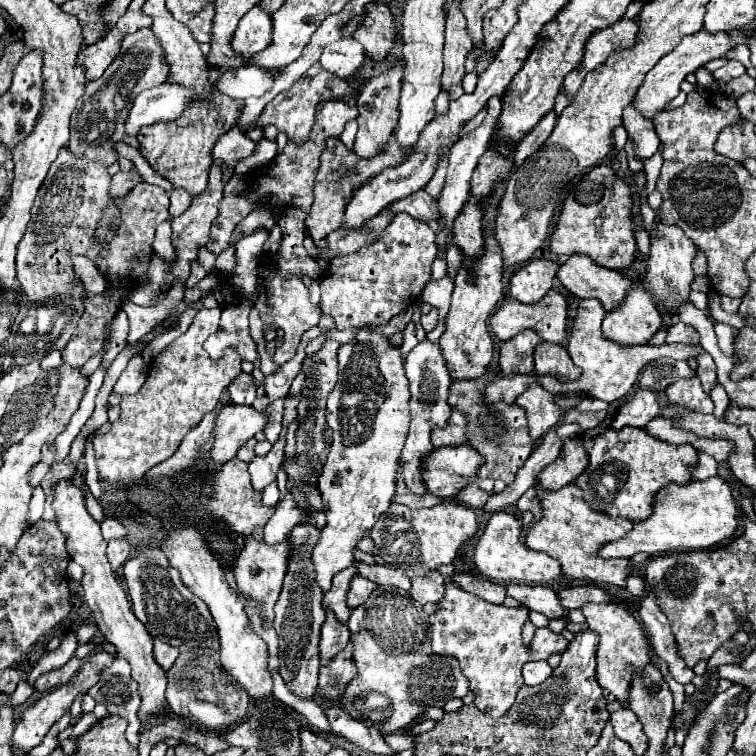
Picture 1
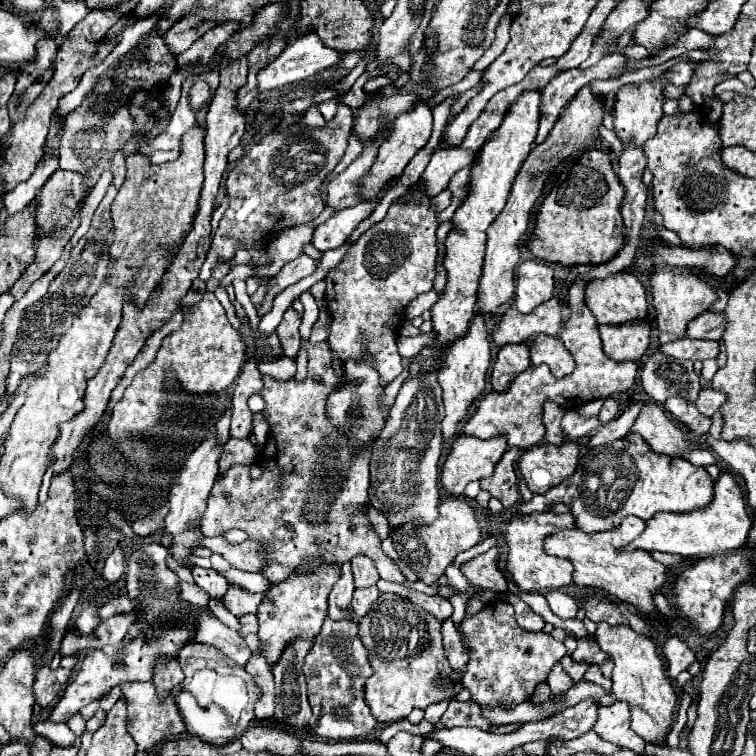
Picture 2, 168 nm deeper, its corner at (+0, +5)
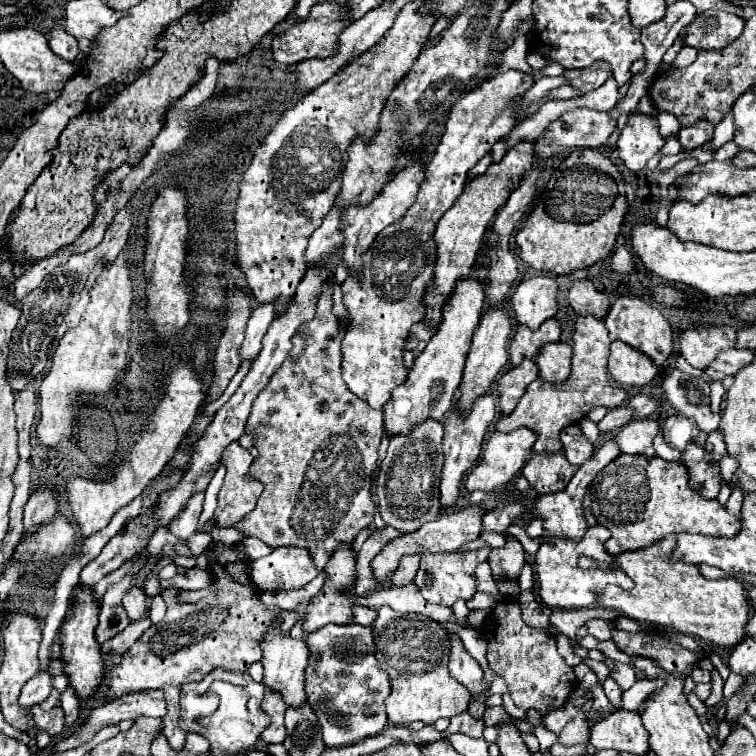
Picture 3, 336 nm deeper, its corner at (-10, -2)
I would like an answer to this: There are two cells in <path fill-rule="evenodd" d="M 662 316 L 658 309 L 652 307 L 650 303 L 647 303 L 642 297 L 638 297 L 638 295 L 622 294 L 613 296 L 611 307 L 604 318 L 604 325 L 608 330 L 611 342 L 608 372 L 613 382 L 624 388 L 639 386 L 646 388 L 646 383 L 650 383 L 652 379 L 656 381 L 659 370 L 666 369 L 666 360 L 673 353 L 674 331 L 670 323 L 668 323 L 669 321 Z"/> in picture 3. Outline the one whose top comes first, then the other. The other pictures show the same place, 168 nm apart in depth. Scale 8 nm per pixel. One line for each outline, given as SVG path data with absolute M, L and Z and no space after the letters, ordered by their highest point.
M622 294L613 296L611 307L604 318L604 325L608 330L610 342L616 340L628 343L635 349L648 355L659 369L666 369L668 357L673 353L674 331L669 321L662 317L662 313L638 295Z
M616 340L611 342L608 357L608 372L611 380L624 388L643 387L652 379L656 381L659 367L645 355L628 343Z

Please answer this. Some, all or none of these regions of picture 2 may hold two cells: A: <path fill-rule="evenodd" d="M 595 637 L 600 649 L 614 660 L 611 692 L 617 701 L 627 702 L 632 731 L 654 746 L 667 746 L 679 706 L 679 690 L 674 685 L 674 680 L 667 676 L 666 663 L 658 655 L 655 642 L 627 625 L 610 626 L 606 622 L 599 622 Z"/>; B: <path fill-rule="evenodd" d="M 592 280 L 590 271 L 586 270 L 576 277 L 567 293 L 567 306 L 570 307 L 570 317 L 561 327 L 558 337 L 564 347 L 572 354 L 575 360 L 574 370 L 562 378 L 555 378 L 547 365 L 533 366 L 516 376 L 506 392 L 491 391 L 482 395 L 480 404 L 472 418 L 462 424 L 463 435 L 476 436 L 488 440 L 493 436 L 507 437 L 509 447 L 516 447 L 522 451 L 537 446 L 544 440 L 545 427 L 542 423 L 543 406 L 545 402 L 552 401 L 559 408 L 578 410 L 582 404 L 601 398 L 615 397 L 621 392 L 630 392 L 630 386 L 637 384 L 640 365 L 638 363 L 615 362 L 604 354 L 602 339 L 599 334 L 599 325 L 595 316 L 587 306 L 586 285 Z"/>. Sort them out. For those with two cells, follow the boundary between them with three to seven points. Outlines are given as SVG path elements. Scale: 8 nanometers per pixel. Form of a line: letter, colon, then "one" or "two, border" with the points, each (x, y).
A: one
B: one

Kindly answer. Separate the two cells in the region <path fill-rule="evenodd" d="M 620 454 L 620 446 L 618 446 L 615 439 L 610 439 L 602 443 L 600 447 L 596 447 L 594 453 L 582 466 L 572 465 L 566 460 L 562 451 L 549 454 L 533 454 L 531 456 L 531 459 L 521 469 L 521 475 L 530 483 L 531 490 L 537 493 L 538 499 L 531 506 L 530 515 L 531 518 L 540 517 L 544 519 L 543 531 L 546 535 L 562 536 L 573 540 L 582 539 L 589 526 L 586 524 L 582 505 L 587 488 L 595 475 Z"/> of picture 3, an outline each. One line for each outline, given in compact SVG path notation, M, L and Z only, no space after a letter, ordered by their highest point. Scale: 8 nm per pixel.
M610 439L596 447L594 453L590 456L582 466L579 466L577 472L570 483L564 489L564 492L550 493L547 495L539 496L534 505L531 506L530 515L531 518L543 518L543 531L549 536L562 536L567 539L580 540L587 531L588 524L586 524L586 518L583 515L582 500L585 498L587 488L595 478L595 475L606 467L606 464L611 463L613 459L616 459L621 454L620 446L615 439Z
M561 451L533 454L521 469L521 475L527 479L531 490L536 491L539 497L550 493L564 492L578 469L579 466L572 465L566 460Z

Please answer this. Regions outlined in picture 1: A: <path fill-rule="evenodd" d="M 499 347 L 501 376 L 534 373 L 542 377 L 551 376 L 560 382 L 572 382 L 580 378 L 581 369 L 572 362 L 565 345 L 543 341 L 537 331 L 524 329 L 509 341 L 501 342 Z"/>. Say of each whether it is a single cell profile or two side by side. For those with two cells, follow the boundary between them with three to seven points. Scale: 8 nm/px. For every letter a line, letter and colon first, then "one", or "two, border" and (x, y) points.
A: two, border (542, 340), (533, 349), (534, 372)

